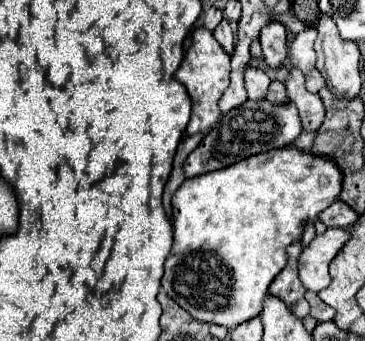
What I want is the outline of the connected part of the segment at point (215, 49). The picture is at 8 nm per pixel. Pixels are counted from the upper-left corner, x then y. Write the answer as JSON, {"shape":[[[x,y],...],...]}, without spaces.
{"shape":[[[197,27],[191,31],[191,47],[185,51],[185,57],[175,71],[175,79],[185,85],[193,111],[191,111],[191,121],[187,125],[187,135],[203,133],[213,127],[213,123],[221,117],[217,101],[221,99],[223,91],[229,87],[229,55],[223,53],[223,47],[215,41],[213,33]]]}

